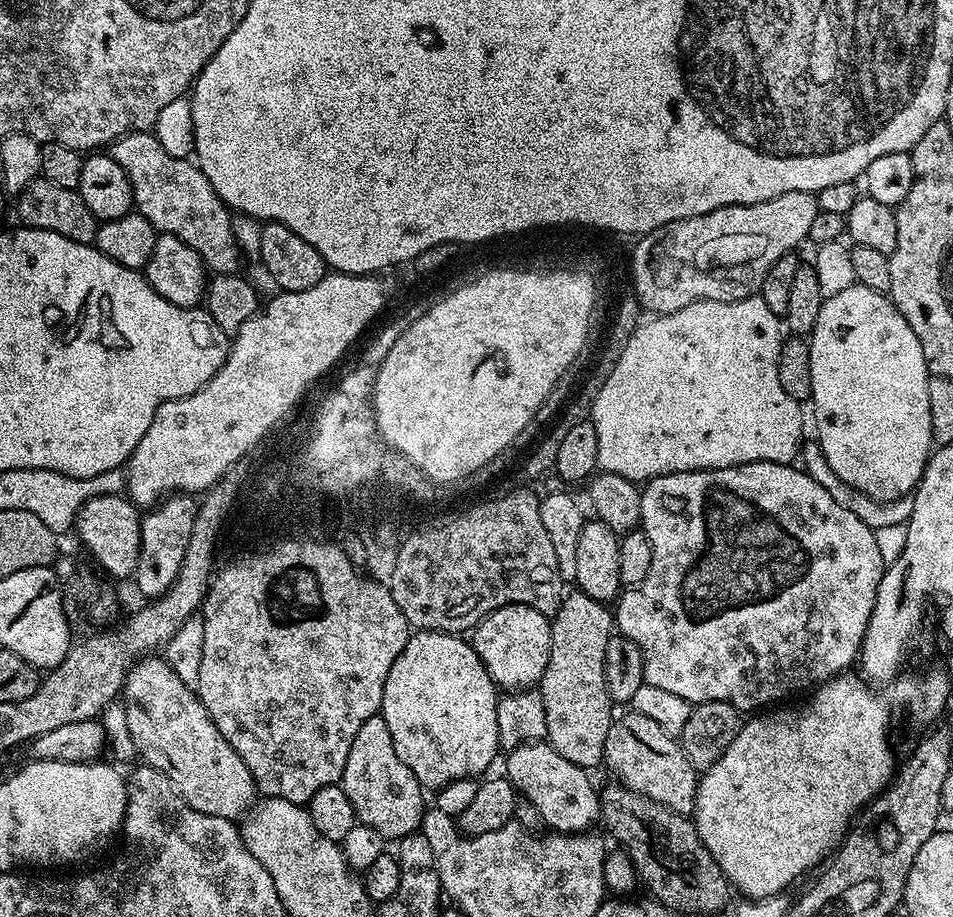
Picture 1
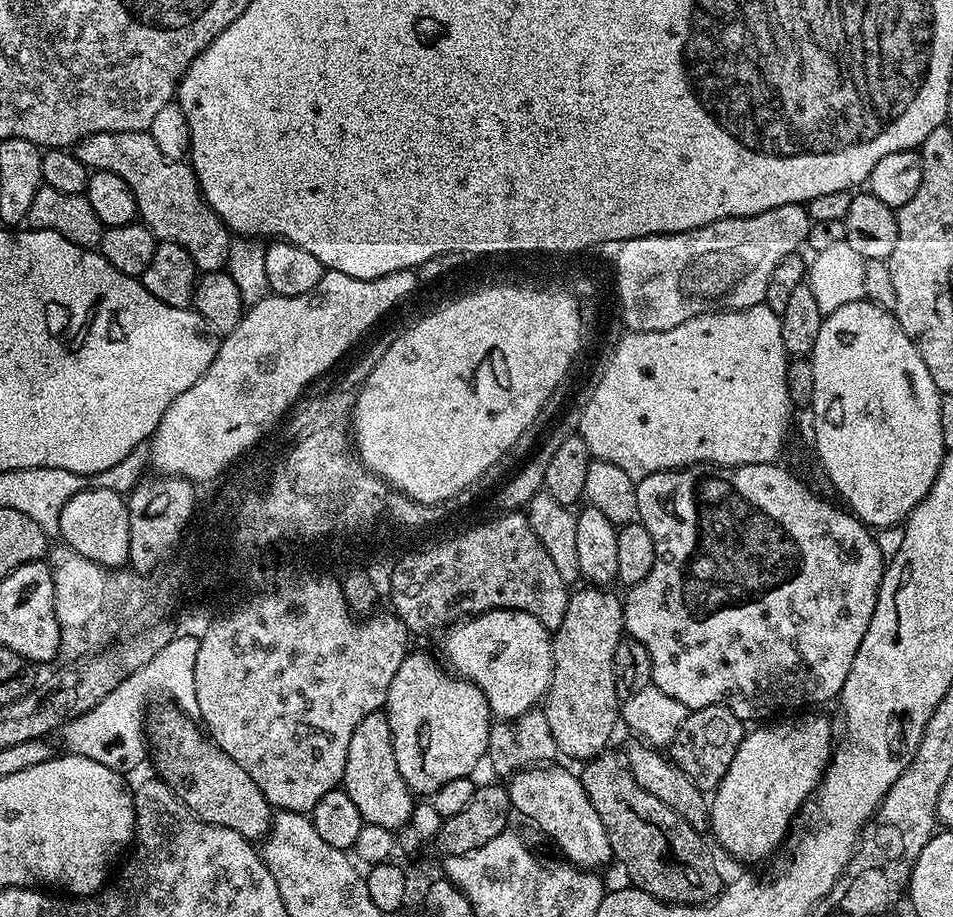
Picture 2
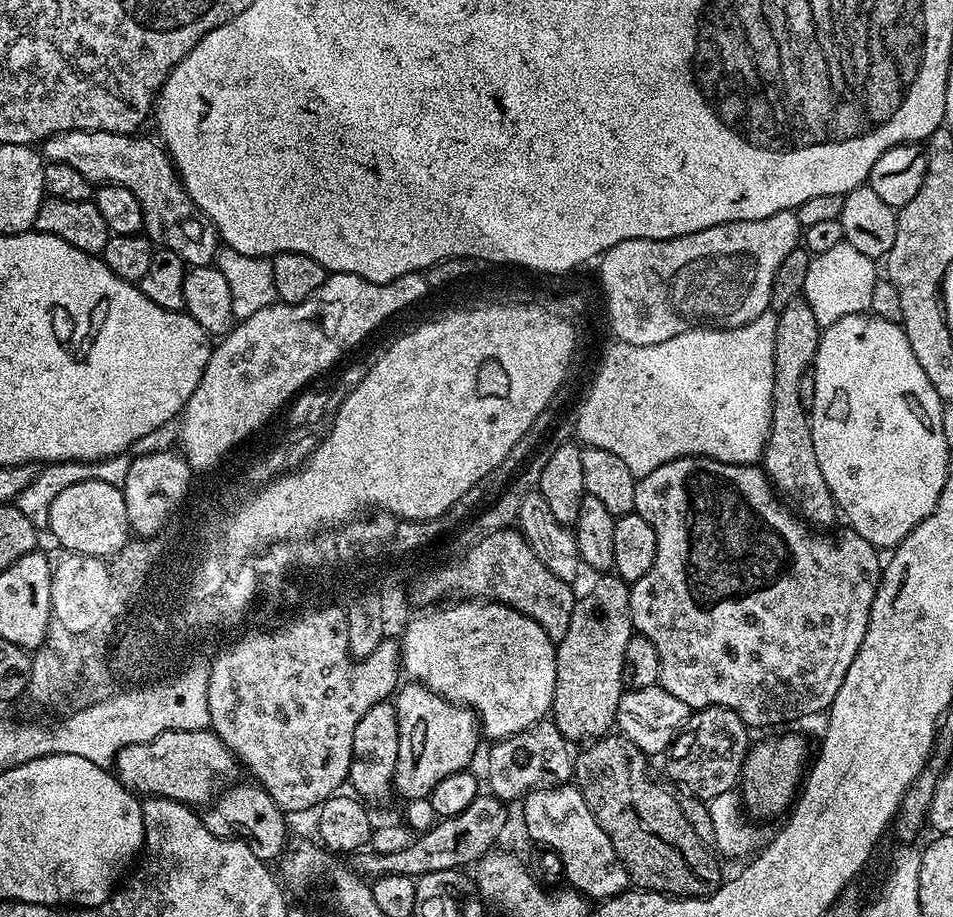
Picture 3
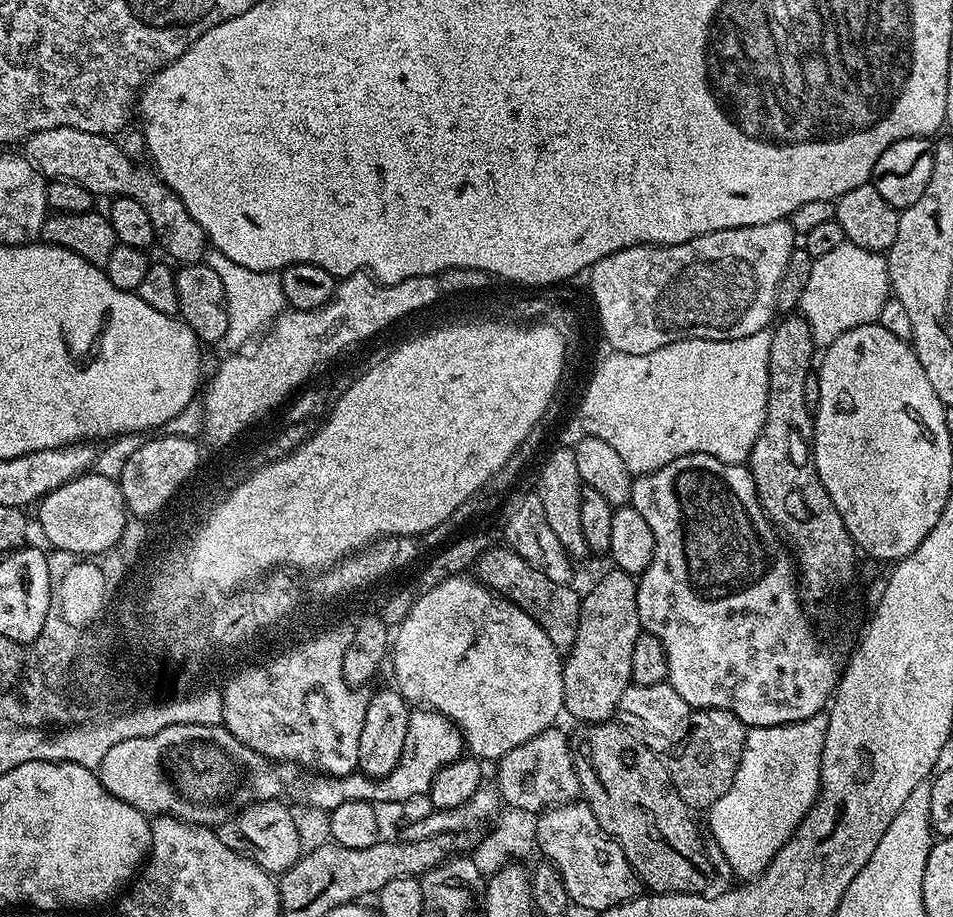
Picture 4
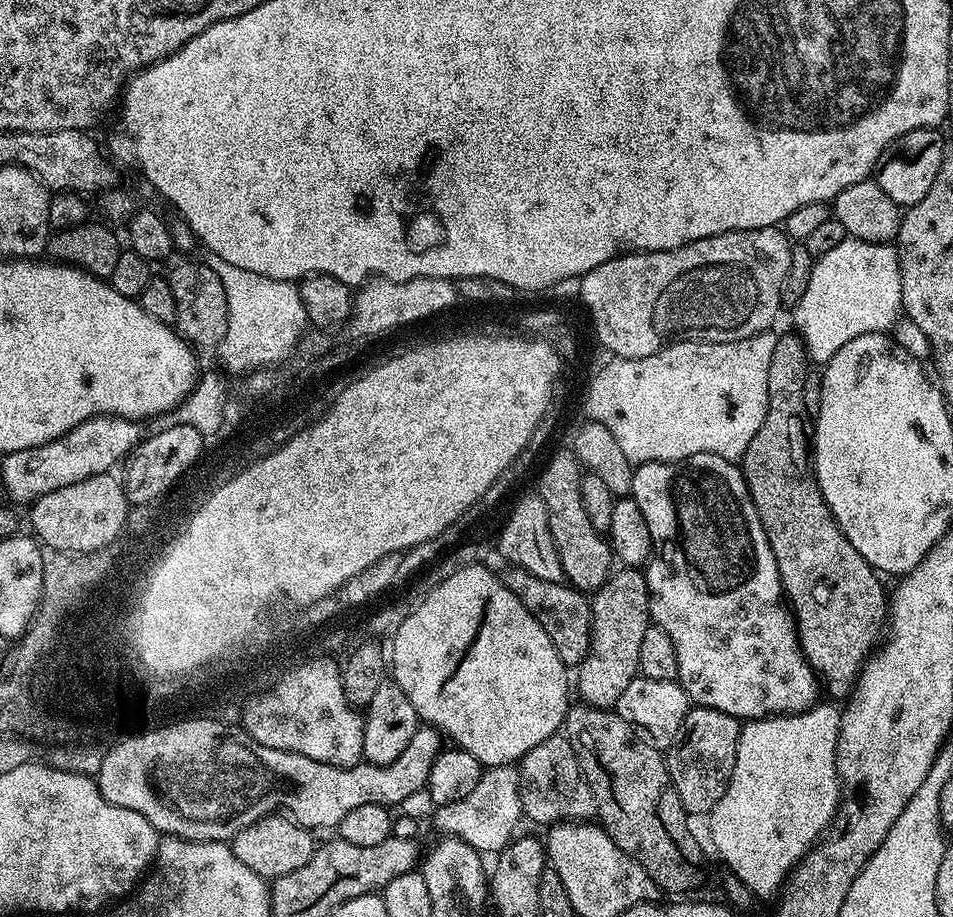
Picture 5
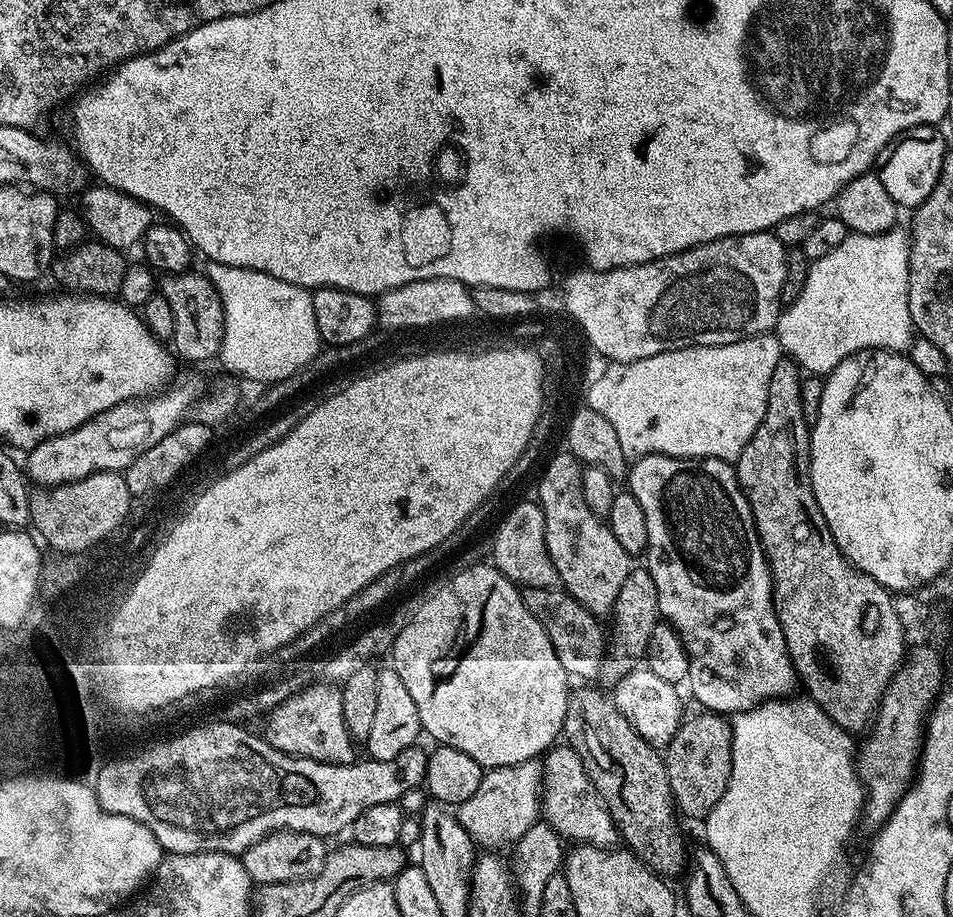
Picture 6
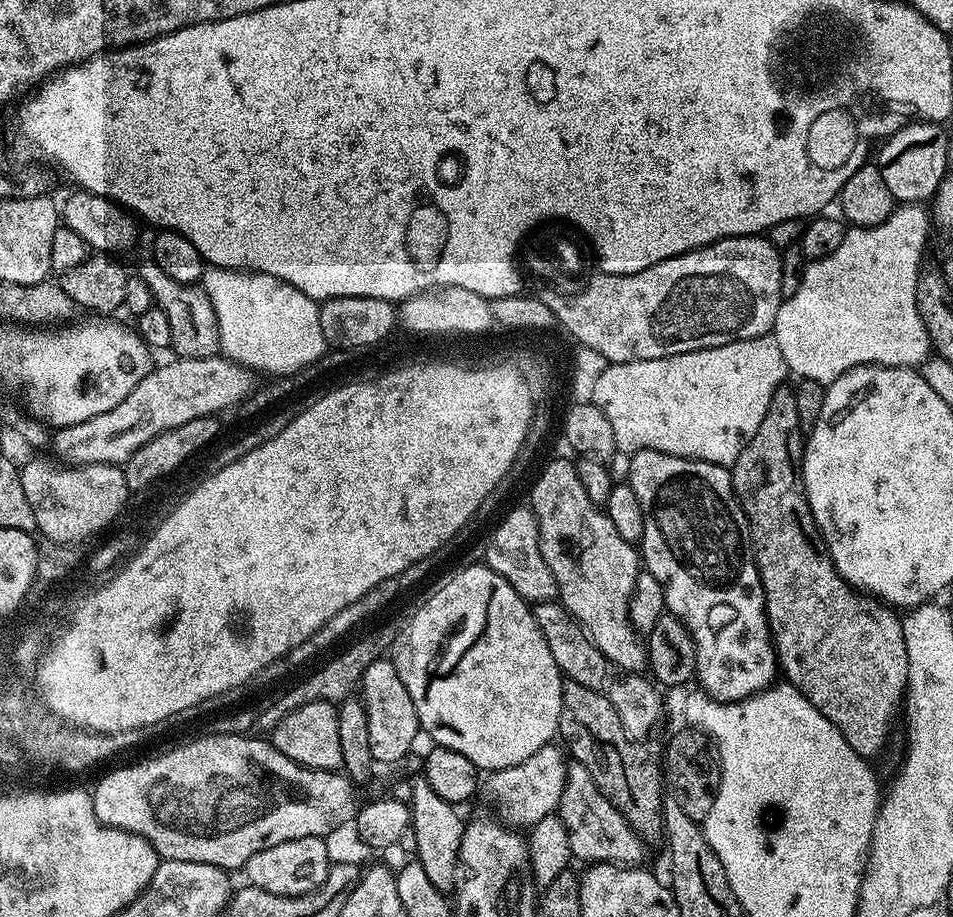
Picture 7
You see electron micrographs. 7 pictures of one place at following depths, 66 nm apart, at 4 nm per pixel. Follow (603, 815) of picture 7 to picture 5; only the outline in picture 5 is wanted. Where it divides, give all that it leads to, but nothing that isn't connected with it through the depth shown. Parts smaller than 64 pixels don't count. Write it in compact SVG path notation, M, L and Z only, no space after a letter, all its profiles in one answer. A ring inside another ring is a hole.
M567 735L546 738L518 761L520 807L523 815L536 824L551 826L561 822L588 822L596 816L596 803L588 784L580 774L578 758Z

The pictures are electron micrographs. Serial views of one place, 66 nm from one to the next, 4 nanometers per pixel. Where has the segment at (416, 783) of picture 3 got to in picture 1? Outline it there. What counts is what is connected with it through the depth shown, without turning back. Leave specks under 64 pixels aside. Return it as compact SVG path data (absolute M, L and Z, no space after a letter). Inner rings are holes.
M416 630L386 674L379 715L390 726L398 758L421 786L439 790L455 780L484 774L479 772L486 771L501 751L497 699L498 686L467 639L447 632Z

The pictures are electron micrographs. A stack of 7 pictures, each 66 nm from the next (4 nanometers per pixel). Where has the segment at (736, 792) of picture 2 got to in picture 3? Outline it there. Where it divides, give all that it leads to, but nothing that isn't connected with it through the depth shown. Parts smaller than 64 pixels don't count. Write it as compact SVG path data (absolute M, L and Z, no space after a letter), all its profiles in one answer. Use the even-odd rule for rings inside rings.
M780 736L777 740L753 743L742 773L742 800L747 811L749 808L756 816L776 816L780 811L783 813L793 803L801 787L809 760L808 744L800 736Z

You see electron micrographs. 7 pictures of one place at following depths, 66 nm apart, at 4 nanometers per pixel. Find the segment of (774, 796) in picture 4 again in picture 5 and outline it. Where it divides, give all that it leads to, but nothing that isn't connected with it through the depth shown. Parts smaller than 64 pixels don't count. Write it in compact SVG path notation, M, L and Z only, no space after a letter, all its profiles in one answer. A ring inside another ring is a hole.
M820 702L805 712L749 720L741 727L730 786L718 806L712 808L706 823L712 831L716 852L724 859L723 867L733 872L753 897L775 897L781 891L792 870L831 828L836 809L840 807L842 785L836 769L840 712L828 704Z

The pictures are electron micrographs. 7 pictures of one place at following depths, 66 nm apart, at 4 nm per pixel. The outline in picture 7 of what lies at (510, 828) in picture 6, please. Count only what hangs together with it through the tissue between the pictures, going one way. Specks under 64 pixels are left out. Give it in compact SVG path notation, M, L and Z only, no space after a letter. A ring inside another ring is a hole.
M553 742L542 746L542 750L530 754L526 762L518 762L518 766L510 766L503 768L501 772L491 773L487 777L486 788L488 784L497 806L509 816L507 819L513 825L531 826L542 818L553 815L559 809L562 790L568 777L569 763L565 749L559 743Z

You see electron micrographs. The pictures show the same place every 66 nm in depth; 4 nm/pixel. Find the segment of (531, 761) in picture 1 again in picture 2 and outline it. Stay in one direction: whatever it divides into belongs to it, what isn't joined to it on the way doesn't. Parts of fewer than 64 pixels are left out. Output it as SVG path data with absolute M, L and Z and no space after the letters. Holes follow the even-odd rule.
M537 766L526 768L522 772L515 772L507 781L506 787L510 794L510 802L517 813L520 812L528 820L533 820L558 847L561 848L563 859L569 864L577 865L585 870L600 870L603 864L613 863L610 838L606 838L606 826L602 826L602 818L594 810L586 790L582 786L579 775L574 771L567 772L556 766Z

